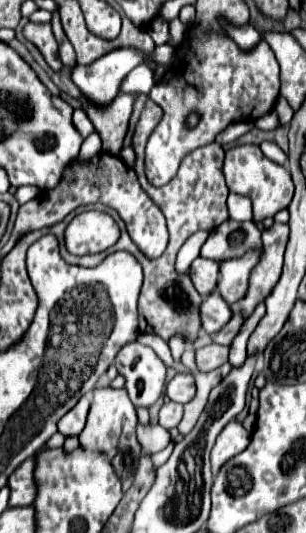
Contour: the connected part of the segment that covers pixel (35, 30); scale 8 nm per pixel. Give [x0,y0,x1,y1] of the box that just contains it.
[23,23,63,71]

